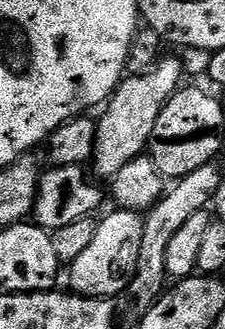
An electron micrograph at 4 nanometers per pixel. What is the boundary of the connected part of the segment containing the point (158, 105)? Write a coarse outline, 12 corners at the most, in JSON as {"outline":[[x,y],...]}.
{"outline":[[160,58],[124,78],[95,128],[93,168],[109,181],[148,150],[184,82]]}

